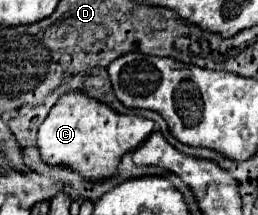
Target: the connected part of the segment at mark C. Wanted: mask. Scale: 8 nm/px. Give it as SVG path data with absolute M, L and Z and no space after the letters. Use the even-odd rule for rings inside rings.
M69 90L59 96L37 132L37 146L47 164L65 164L87 180L117 174L117 164L127 150L137 148L153 132L153 120L119 114L111 106L91 98L85 90Z

